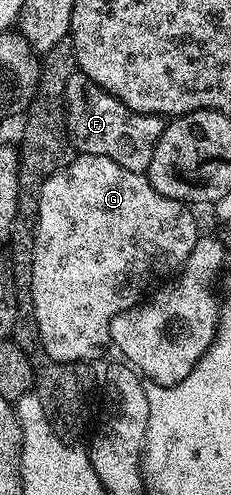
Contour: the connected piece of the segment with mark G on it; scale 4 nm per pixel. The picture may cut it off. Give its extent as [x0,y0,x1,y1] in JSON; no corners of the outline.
[27,154,199,366]

